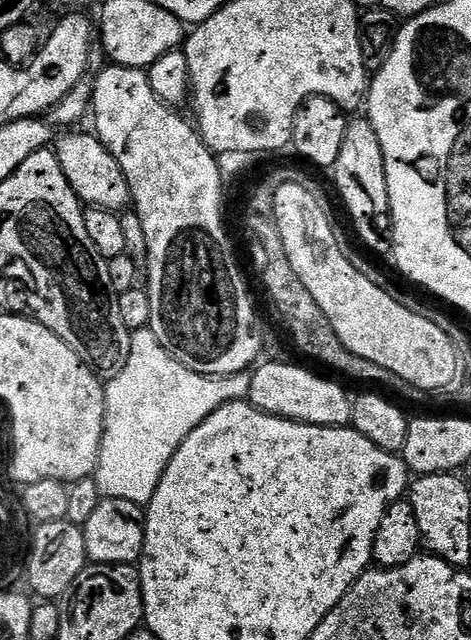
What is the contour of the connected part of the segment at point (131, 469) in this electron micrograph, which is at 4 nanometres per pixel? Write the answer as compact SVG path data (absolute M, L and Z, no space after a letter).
M147 328L131 333L128 364L105 383L104 389L106 423L98 453L98 487L107 498L132 500L132 504L145 508L184 439L216 408L249 399L250 374L216 378L192 372L173 358Z

